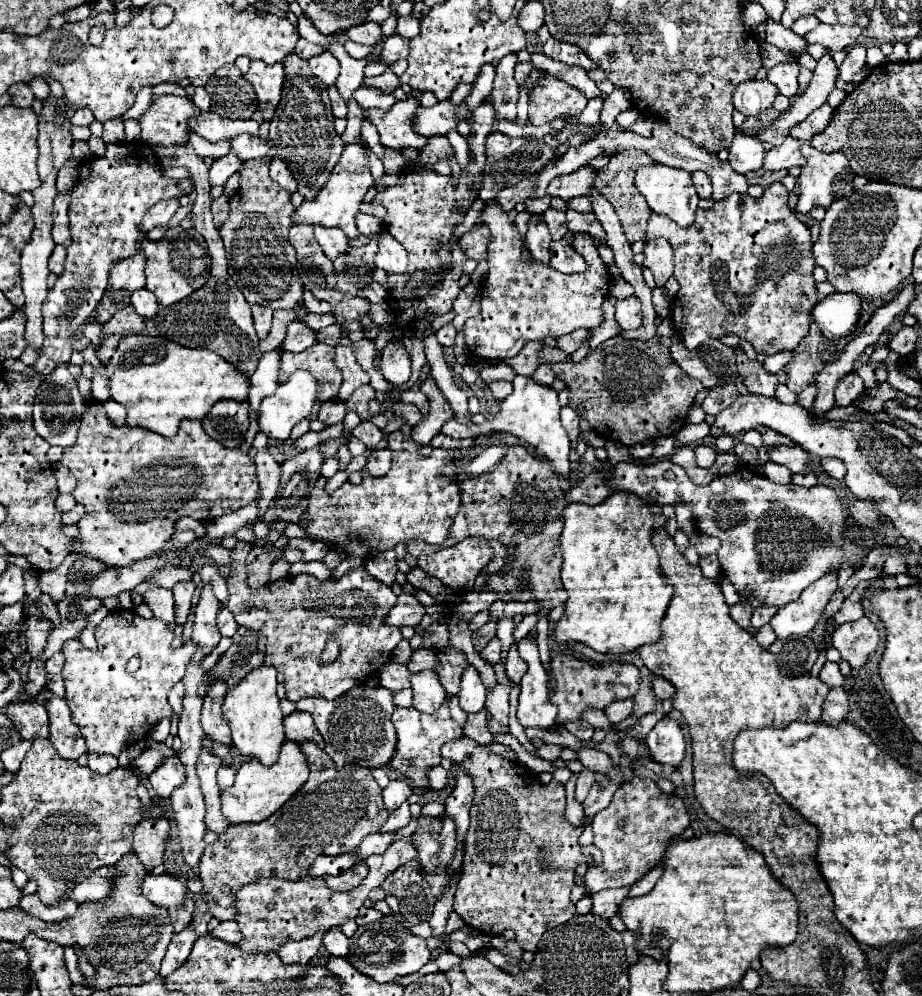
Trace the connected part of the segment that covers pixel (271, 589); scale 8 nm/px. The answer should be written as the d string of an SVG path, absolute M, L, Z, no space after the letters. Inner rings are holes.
M238 541L230 551L230 577L226 579L228 599L222 605L226 605L238 625L266 631L268 647L264 665L274 665L286 675L286 695L290 701L296 703L306 697L336 699L346 693L352 683L358 686L390 661L394 647L402 639L400 629L386 623L386 615L396 603L396 595L390 587L378 583L378 579L370 577L360 565L332 581L296 575L270 581L260 591L250 591L246 589L246 557L250 549L250 543ZM330 635L336 635L340 655L332 663L322 663L320 655L314 653L323 652Z

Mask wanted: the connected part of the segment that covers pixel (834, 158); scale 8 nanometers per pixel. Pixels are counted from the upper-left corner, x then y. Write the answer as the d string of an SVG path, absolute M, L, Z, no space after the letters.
M808 143L802 145L802 153L808 159L808 163L806 163L806 167L802 167L802 175L798 177L798 195L800 195L798 213L806 213L812 207L824 207L826 209L826 207L830 207L832 201L846 197L854 191L854 185L852 185L854 173L850 171L846 155L842 155L838 151L836 153L820 153L814 147L810 147Z

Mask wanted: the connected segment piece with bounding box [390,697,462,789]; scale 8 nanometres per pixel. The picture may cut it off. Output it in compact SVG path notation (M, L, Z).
M446 697L446 701L442 703L442 707L432 713L432 715L426 715L426 713L420 713L420 711L414 711L414 707L396 707L394 709L394 715L392 715L392 723L396 727L396 751L392 755L392 761L390 761L390 767L398 773L402 773L406 779L414 781L414 787L416 789L430 789L430 783L428 783L428 775L426 771L430 767L436 767L440 765L440 747L448 741L454 741L454 739L460 739L462 737L462 727L450 717L450 709L448 709L448 703L450 703L450 697Z

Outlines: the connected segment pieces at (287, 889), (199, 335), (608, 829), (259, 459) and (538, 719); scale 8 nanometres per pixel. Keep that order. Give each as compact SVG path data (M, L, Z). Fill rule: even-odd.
M412 837L396 839L384 853L368 857L370 869L366 879L348 893L330 891L322 877L308 877L298 881L262 877L260 881L254 881L254 885L244 885L234 895L234 907L238 913L236 923L242 933L242 941L236 943L236 947L248 953L276 953L278 947L282 947L282 943L286 941L302 941L318 931L328 931L332 927L344 925L348 919L354 919L358 915L358 909L364 905L372 889L380 887L390 873L416 857L418 851L412 843Z
M212 263L210 277L204 287L188 295L186 299L158 309L158 313L148 319L144 335L164 337L168 341L176 341L178 345L192 349L208 349L218 353L222 359L232 363L242 375L250 379L262 351L258 347L260 339L256 337L256 329L252 325L250 305L244 299L242 291L236 287L236 281L228 275L228 263Z
M634 777L630 783L622 783L612 803L592 819L594 845L602 851L602 863L588 867L586 891L592 895L610 887L630 887L638 883L660 863L668 843L680 837L688 825L688 811L676 793L662 793L650 777Z
M258 433L254 443L252 443L258 453L254 457L256 461L256 479L260 485L260 501L258 501L258 521L264 519L264 513L272 507L276 493L278 493L278 483L280 483L280 465L274 461L274 457L268 453L268 437Z
M530 637L518 641L518 651L528 663L528 673L522 677L522 693L518 703L518 723L522 727L550 729L556 723L558 707L550 703L548 675L538 657L538 645Z

